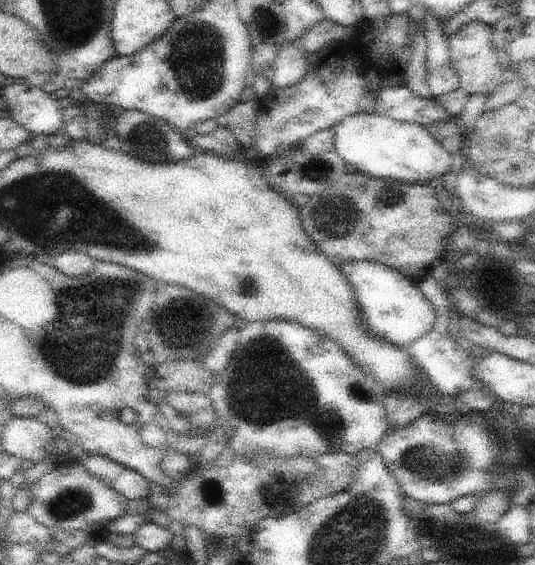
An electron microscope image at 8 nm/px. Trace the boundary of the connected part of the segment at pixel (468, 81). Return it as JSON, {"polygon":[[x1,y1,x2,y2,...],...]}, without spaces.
{"polygon":[[470,21,459,28,455,35,449,38,449,49,454,70,459,78,459,87,471,94,494,94,503,83,504,68,499,58,493,40,494,27,480,21]]}

